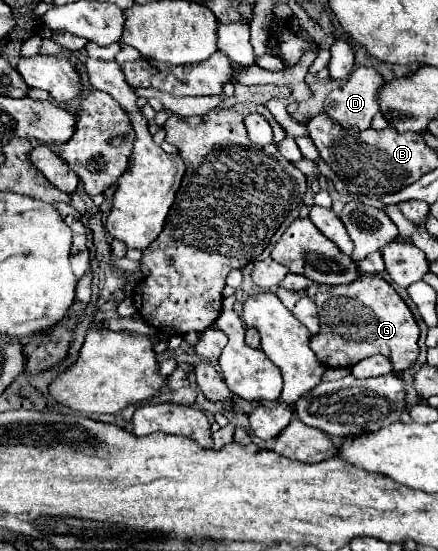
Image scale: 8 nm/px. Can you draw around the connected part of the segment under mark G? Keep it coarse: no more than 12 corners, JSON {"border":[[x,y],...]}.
{"border":[[381,276],[313,284],[323,366],[415,364],[419,326]]}

